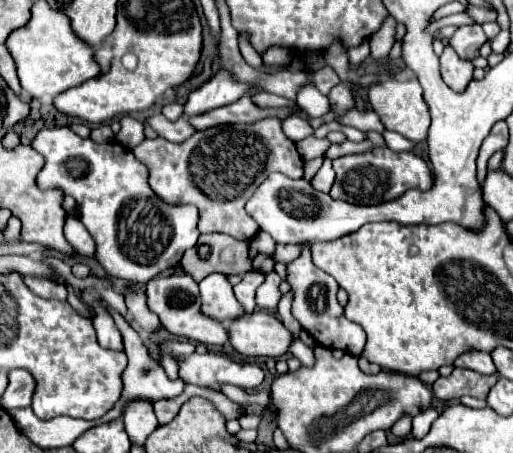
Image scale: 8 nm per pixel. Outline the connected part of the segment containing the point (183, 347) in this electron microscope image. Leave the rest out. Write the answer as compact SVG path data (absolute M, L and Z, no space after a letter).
M160 342L158 344L158 350L160 350L160 356L162 356L162 368L166 372L166 376L170 380L176 380L178 378L178 358L182 354L192 354L196 350L194 344L190 342Z

